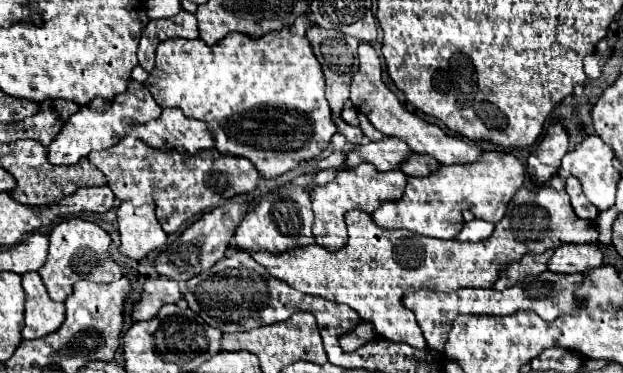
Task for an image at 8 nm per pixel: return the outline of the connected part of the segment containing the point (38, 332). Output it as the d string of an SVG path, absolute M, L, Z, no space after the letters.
M36 271L22 275L22 287L26 291L26 319L22 337L44 337L64 323L64 303L56 303L48 297L48 291Z

